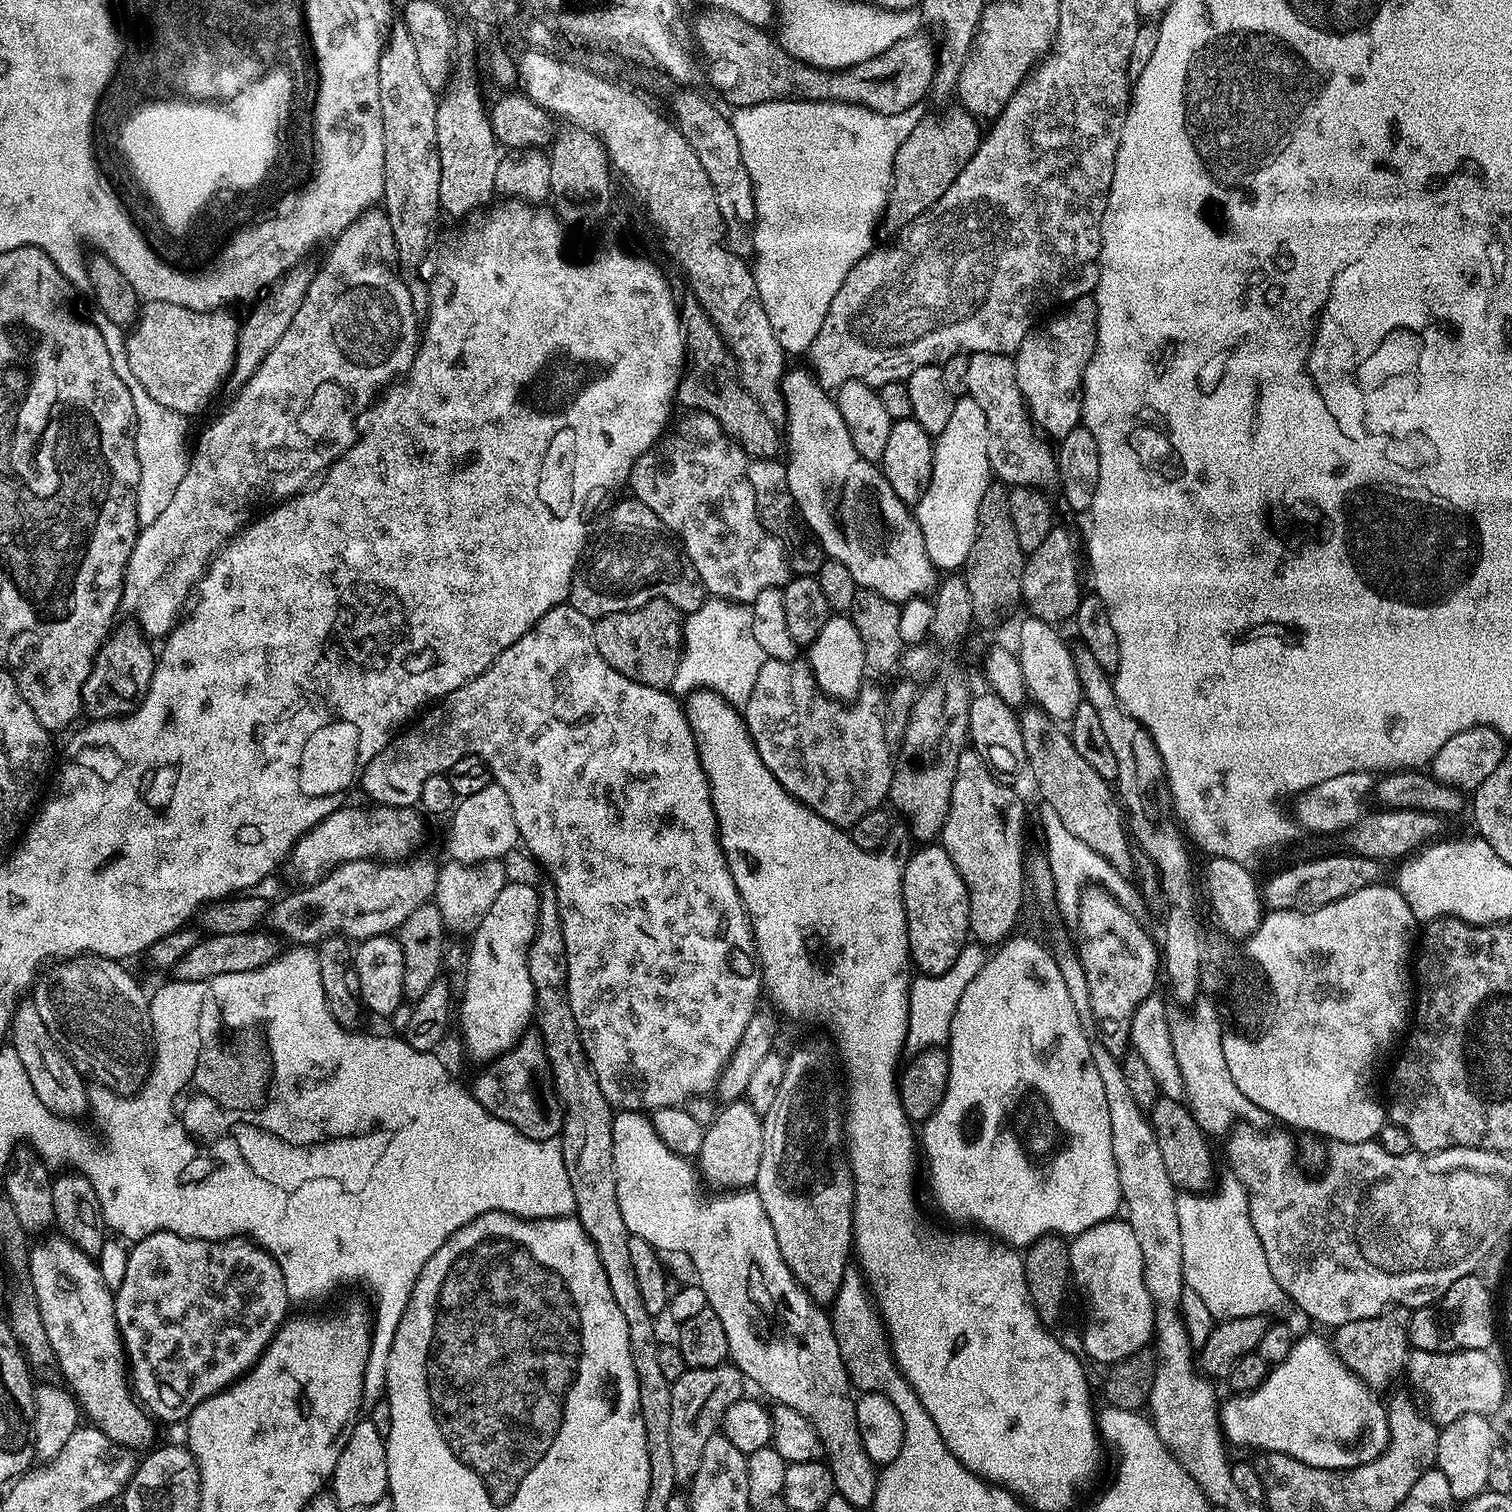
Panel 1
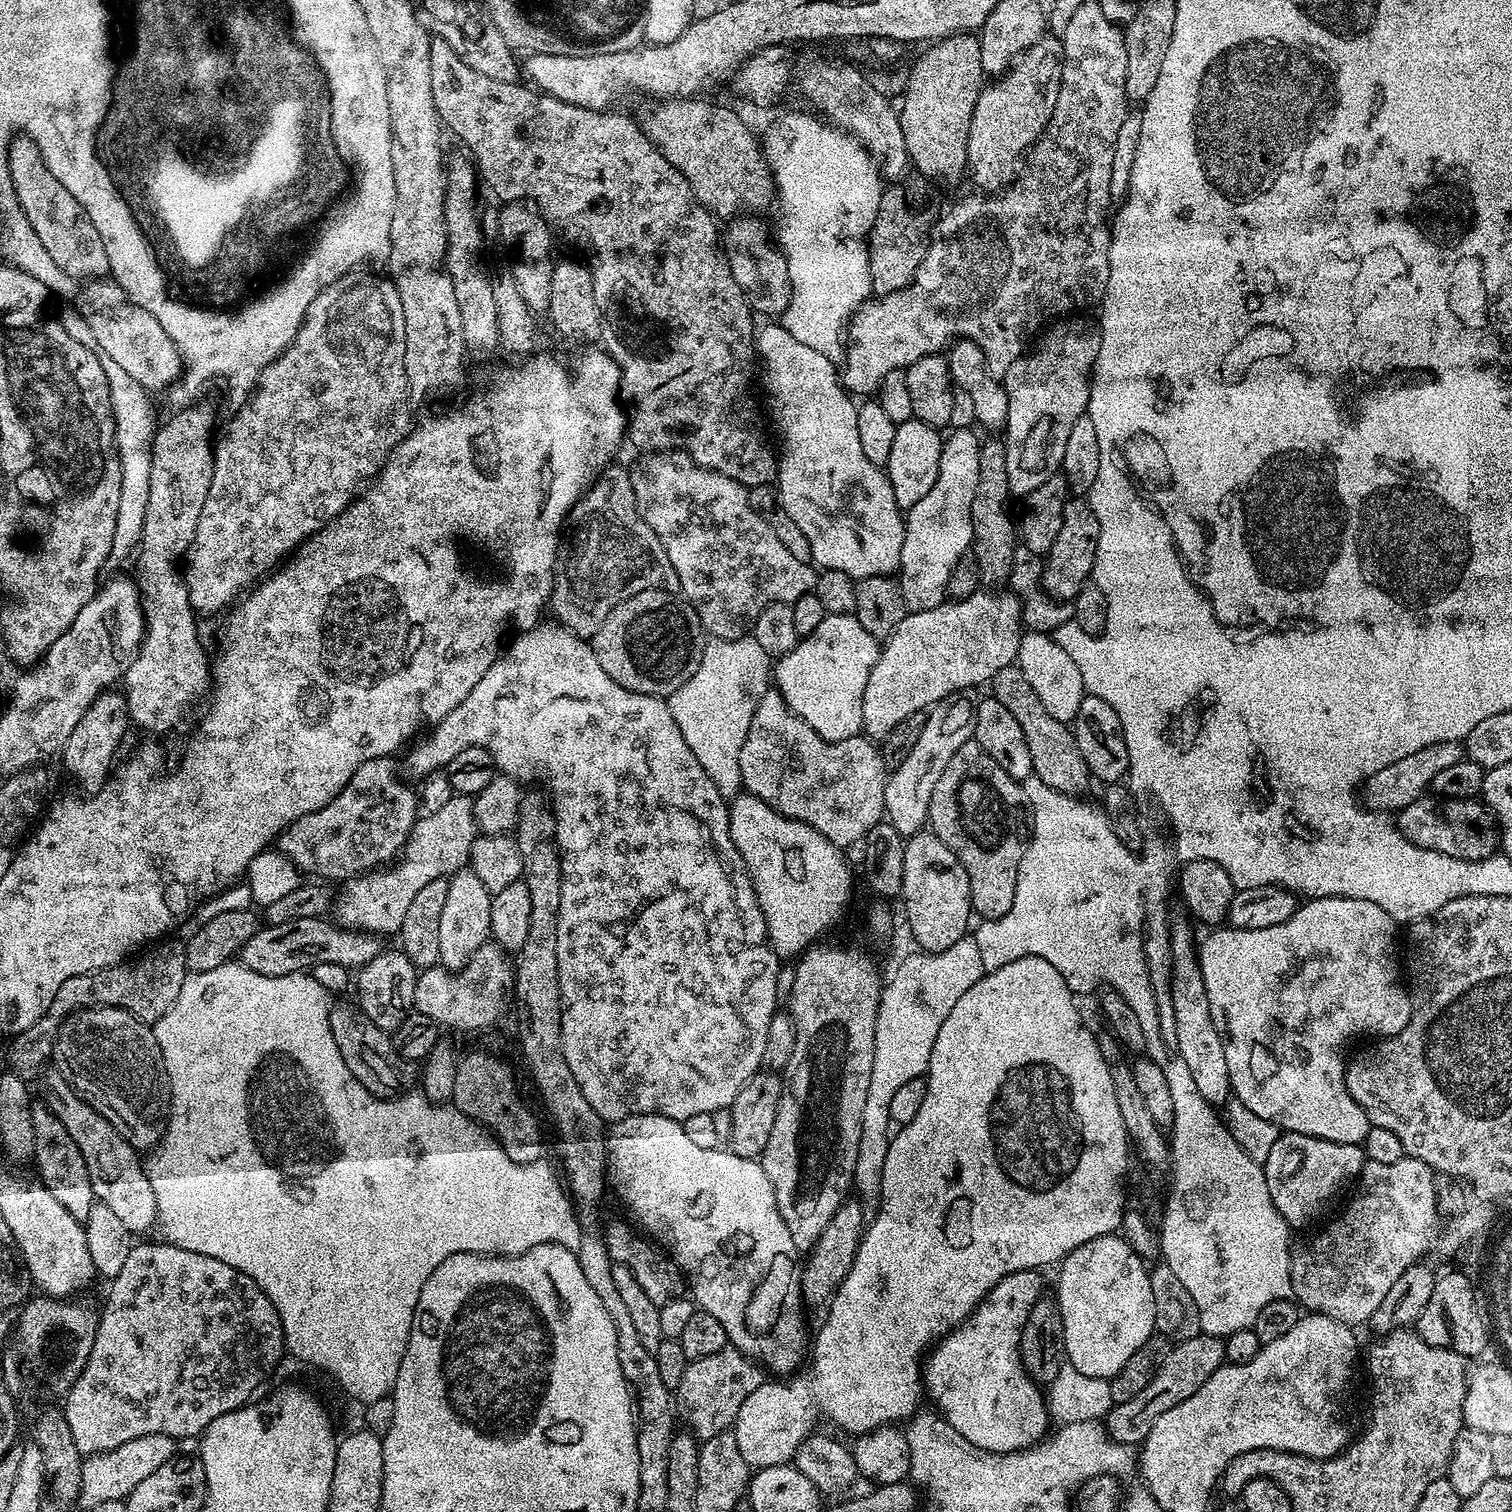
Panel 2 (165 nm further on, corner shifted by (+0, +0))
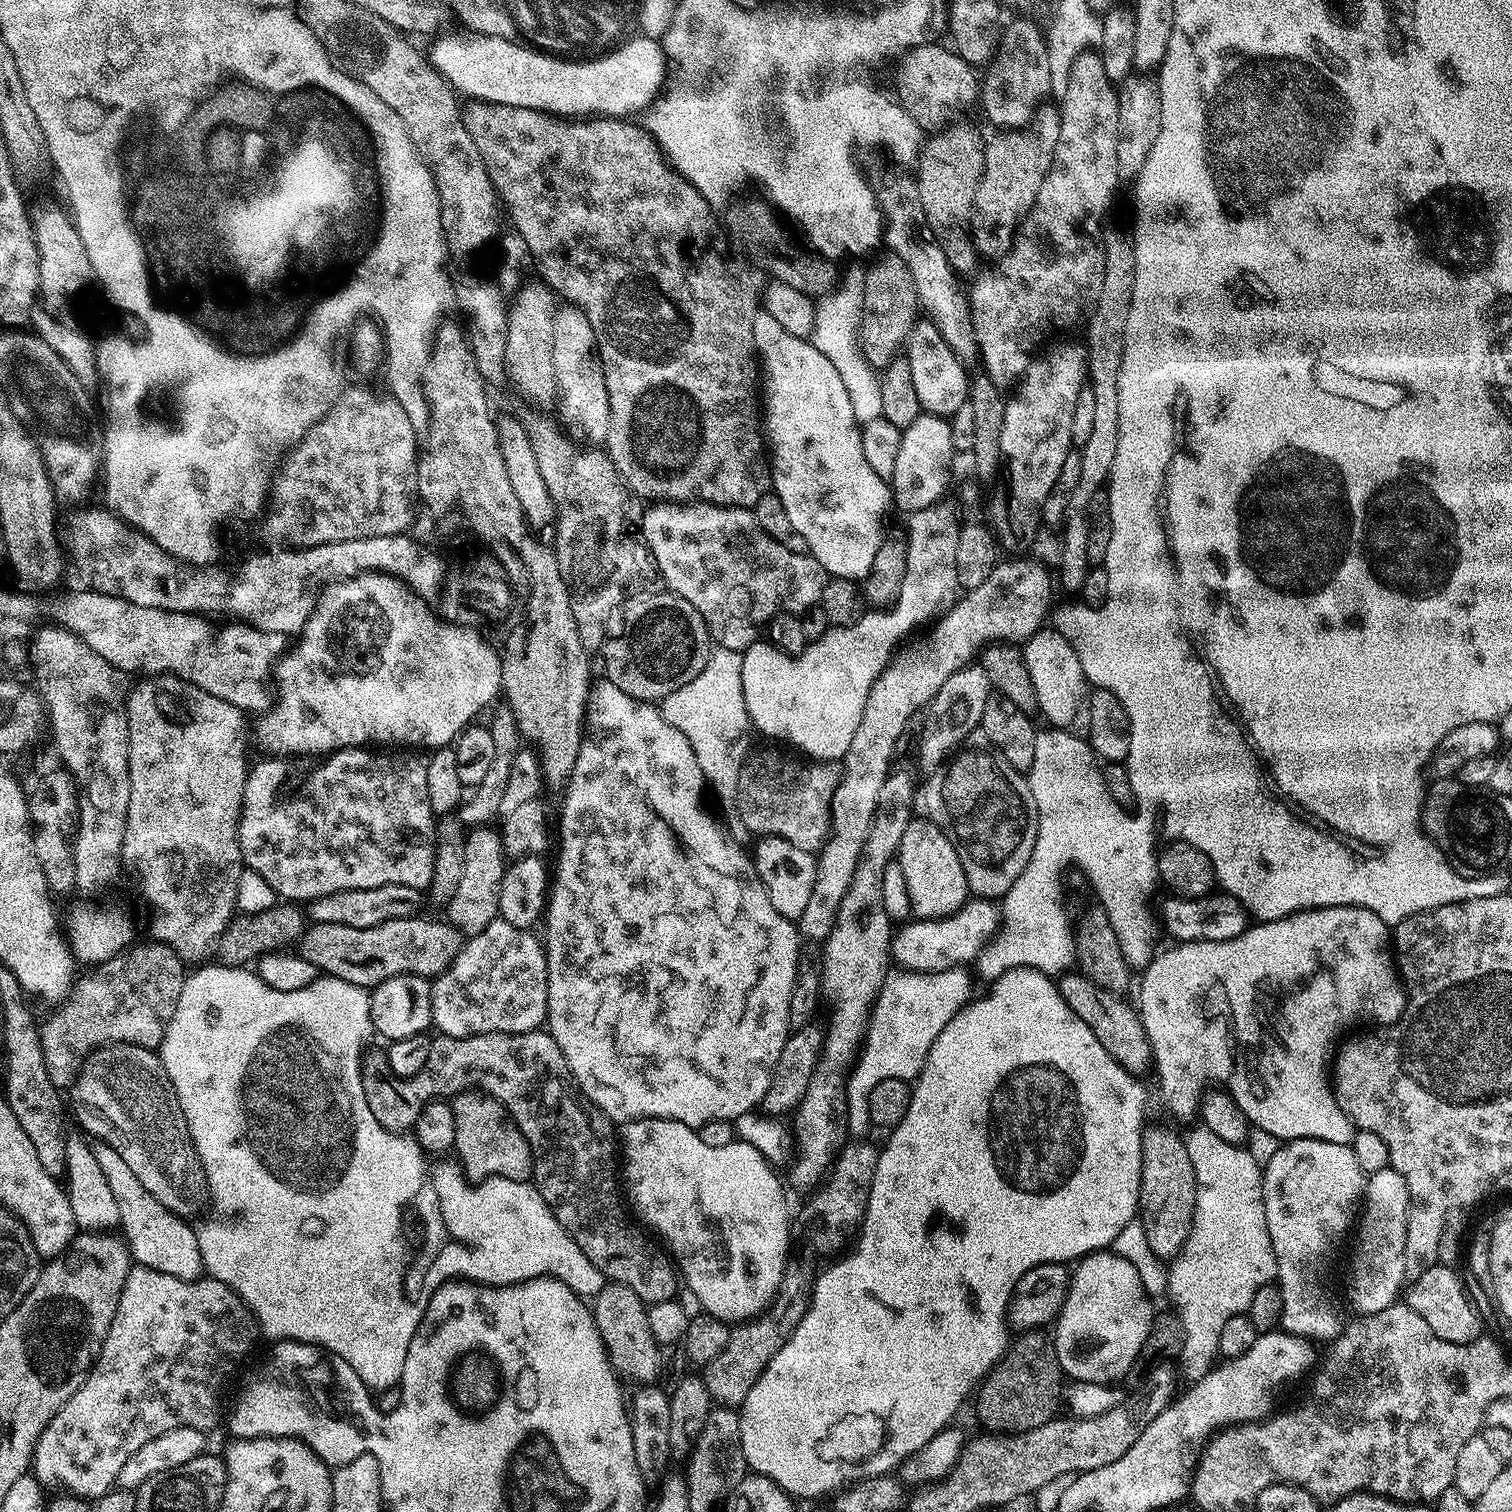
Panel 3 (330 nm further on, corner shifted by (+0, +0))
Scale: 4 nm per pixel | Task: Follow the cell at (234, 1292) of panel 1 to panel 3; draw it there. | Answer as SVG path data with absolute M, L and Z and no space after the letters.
M133 1266L126 1286L122 1286L122 1298L96 1365L62 1410L50 1418L46 1430L42 1430L31 1471L45 1489L62 1488L58 1490L69 1496L96 1501L112 1491L126 1458L146 1446L146 1442L158 1438L158 1434L182 1426L211 1430L219 1420L221 1423L220 1387L236 1360L251 1350L256 1336L256 1317L230 1286L211 1278L170 1278L170 1274Z

